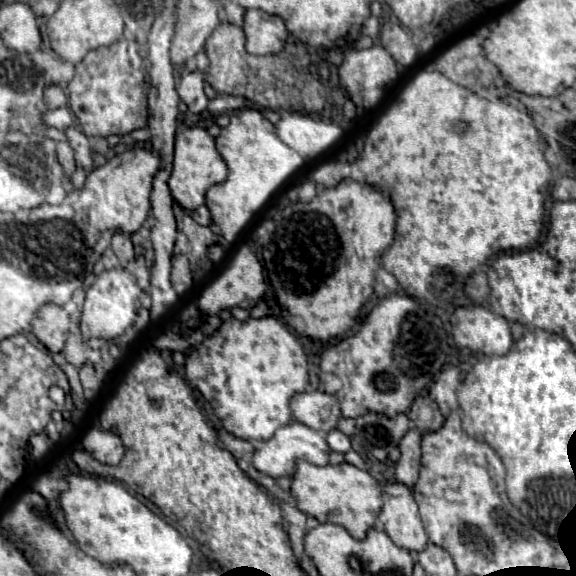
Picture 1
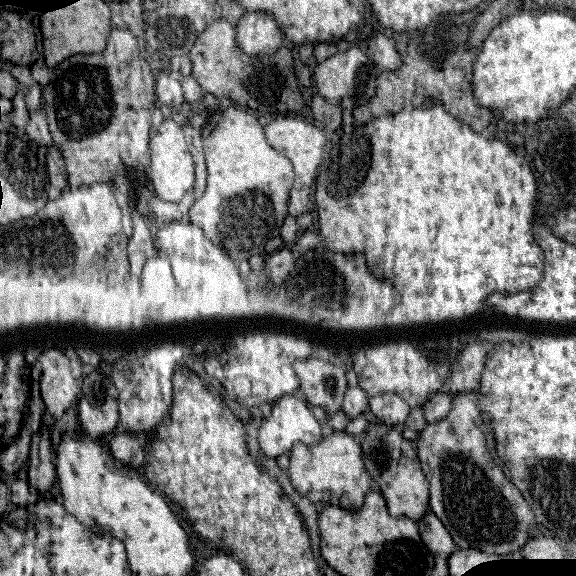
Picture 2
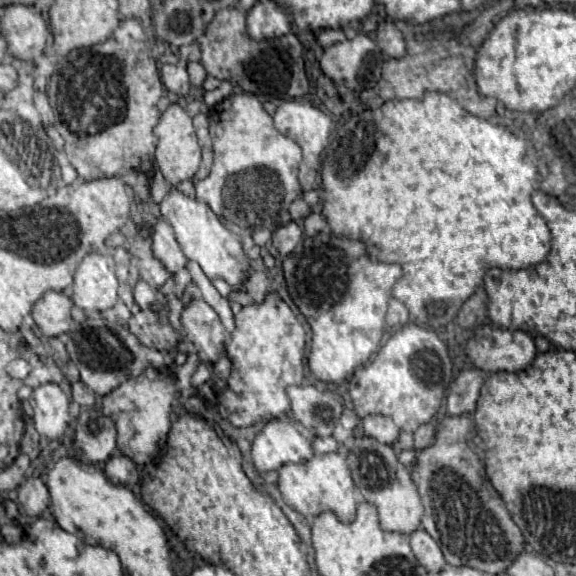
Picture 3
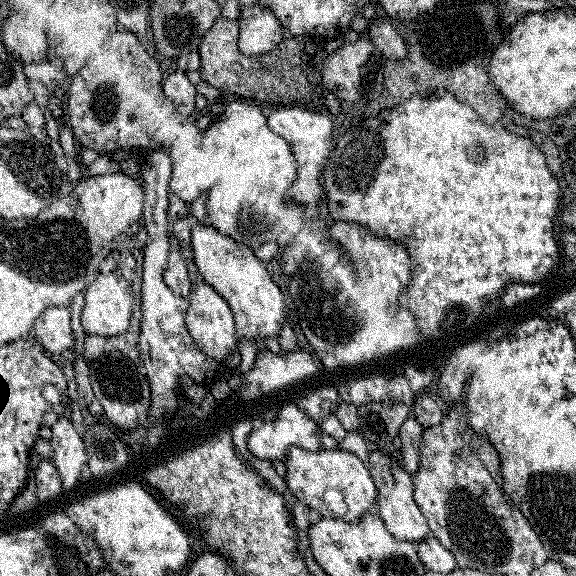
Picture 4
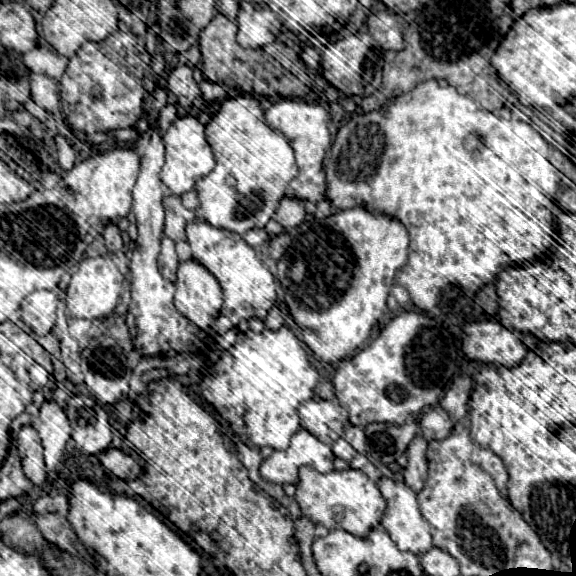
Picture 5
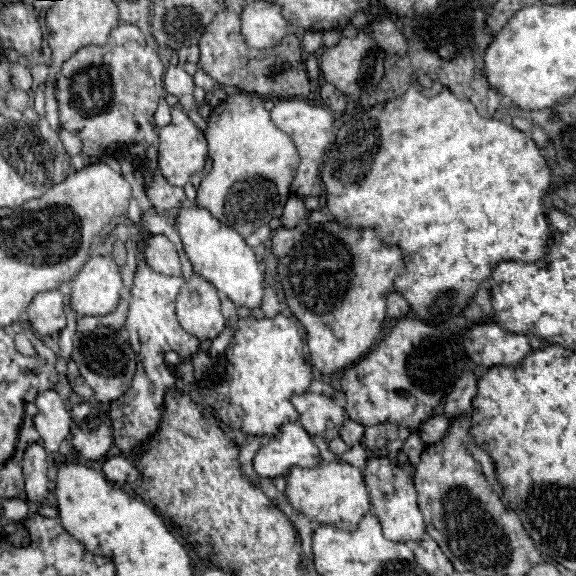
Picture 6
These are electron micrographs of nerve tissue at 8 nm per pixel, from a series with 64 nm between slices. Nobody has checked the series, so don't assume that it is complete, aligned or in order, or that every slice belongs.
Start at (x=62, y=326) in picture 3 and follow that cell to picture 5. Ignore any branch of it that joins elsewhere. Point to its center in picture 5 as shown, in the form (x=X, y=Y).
(x=39, y=310)

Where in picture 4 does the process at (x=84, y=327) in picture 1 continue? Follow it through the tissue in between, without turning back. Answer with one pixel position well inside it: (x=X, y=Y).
(x=108, y=302)

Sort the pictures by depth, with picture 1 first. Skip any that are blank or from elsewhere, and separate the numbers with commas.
1, 5, 4, 6, 2, 3

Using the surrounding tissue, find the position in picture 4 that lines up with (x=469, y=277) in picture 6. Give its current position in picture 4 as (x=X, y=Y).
(x=475, y=296)

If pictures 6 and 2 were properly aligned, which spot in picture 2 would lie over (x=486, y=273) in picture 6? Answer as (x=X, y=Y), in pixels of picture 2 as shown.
(x=480, y=301)

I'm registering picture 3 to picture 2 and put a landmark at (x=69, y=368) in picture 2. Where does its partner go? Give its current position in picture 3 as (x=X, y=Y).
(x=64, y=404)

